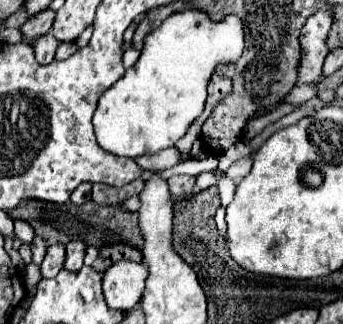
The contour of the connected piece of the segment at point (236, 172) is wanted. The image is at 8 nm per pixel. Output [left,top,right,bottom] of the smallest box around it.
[226,156,252,180]

